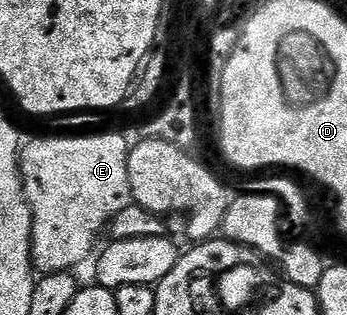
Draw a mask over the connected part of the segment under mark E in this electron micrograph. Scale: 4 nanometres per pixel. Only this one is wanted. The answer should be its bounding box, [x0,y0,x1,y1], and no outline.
[21,135,133,275]

